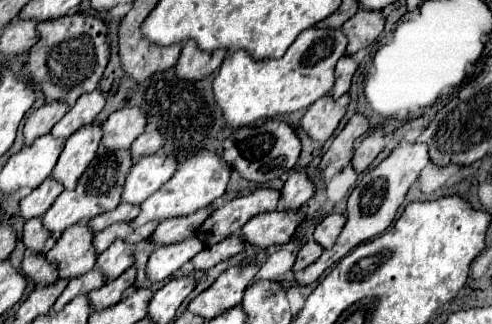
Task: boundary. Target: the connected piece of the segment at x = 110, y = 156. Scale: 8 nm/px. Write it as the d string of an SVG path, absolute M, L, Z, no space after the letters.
M99 149L95 155L95 161L89 165L89 169L83 173L81 183L77 183L77 189L73 191L63 191L57 201L49 207L49 211L41 217L43 227L59 237L65 229L79 225L79 223L87 223L89 219L93 219L95 215L101 215L105 211L111 211L119 205L119 195L121 195L121 183L125 181L129 169L133 165L133 159L129 157L129 151L125 149L123 153L113 153L107 149Z

